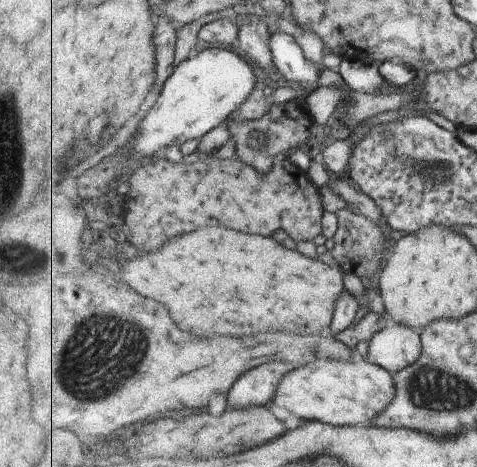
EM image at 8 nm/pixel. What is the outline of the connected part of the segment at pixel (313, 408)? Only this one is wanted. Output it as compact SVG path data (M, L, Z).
M319 359L293 370L293 372L289 371L288 375L281 380L280 387L277 388L276 399L269 407L281 407L306 420L321 420L321 422L338 427L354 427L371 425L373 419L381 416L381 412L385 412L385 408L389 408L389 404L395 400L395 396L397 396L396 378L393 373L382 366L368 360L353 363L344 360Z

